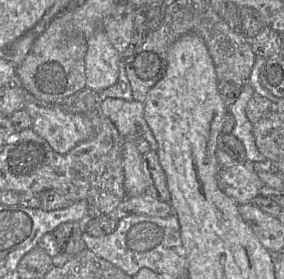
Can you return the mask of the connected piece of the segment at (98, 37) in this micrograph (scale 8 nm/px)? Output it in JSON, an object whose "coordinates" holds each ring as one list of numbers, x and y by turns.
{"coordinates":[[102,26,88,38,87,45,86,87,100,92,117,82,122,56,110,43]]}

